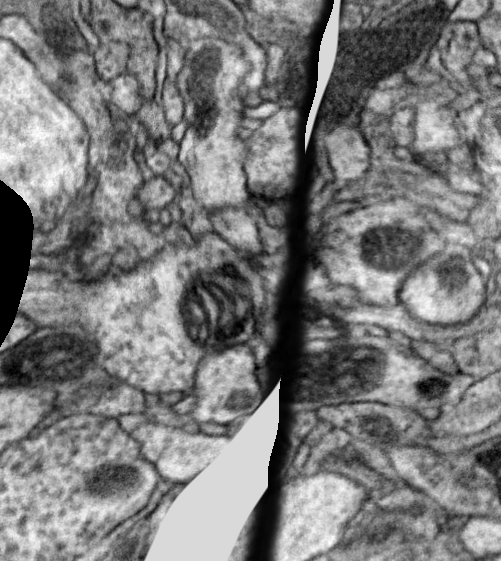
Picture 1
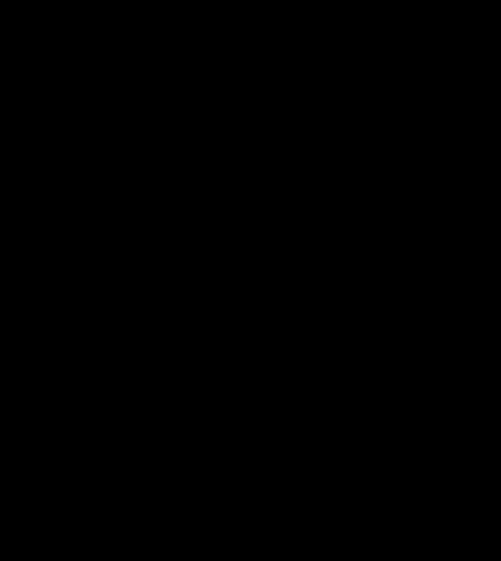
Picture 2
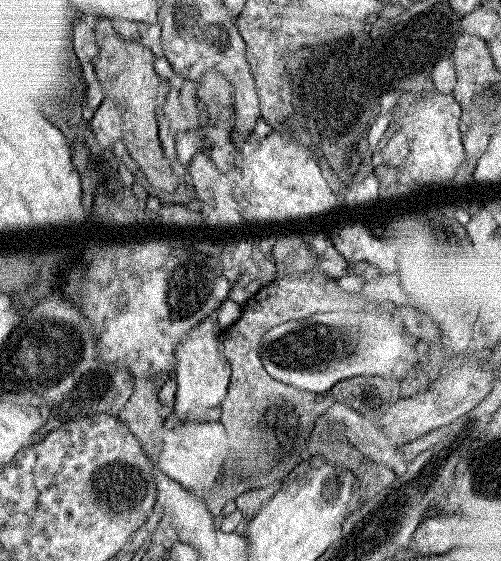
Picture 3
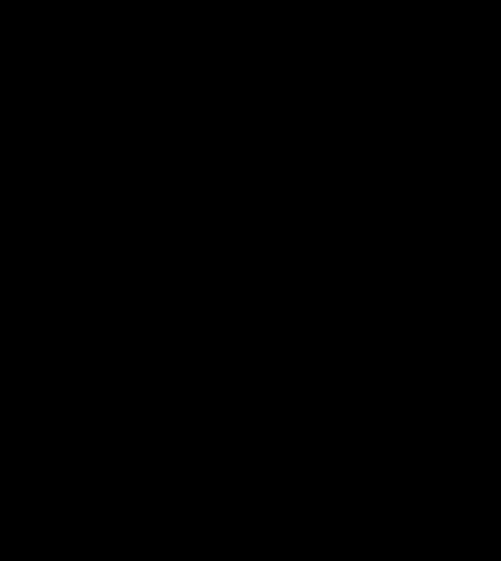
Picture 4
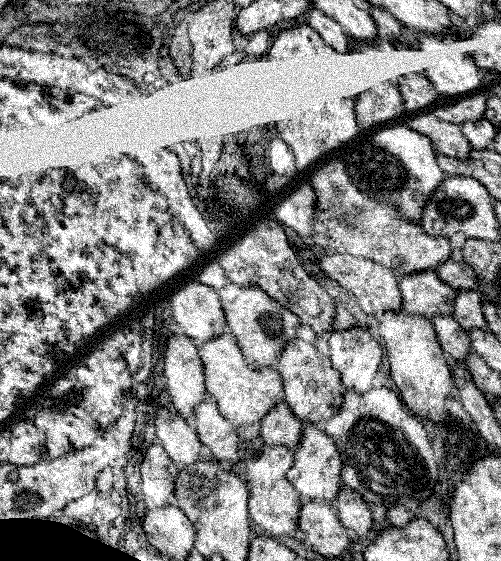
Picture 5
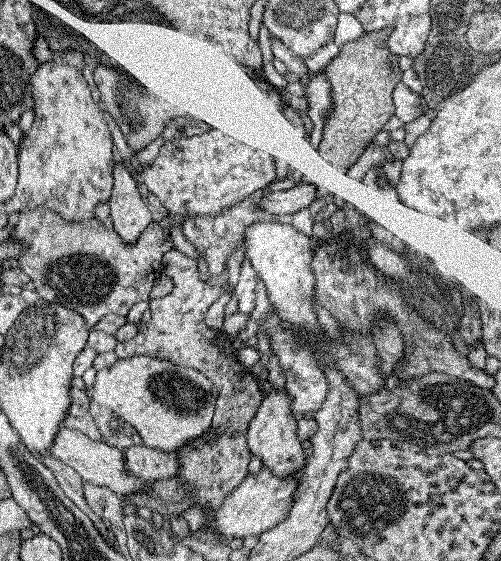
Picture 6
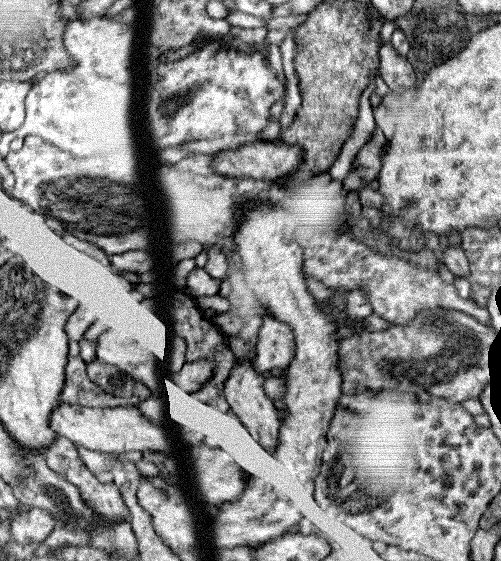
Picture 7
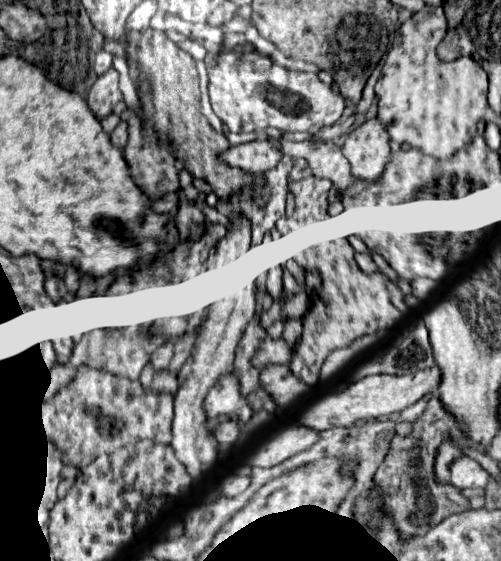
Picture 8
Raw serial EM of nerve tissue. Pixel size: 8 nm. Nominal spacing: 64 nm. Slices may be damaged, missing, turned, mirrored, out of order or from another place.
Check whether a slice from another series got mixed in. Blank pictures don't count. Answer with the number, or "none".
5

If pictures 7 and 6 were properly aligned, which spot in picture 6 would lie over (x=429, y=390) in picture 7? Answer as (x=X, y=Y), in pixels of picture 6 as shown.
(x=433, y=446)

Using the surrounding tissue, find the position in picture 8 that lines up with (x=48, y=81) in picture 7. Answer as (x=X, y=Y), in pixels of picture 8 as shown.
(x=466, y=61)

